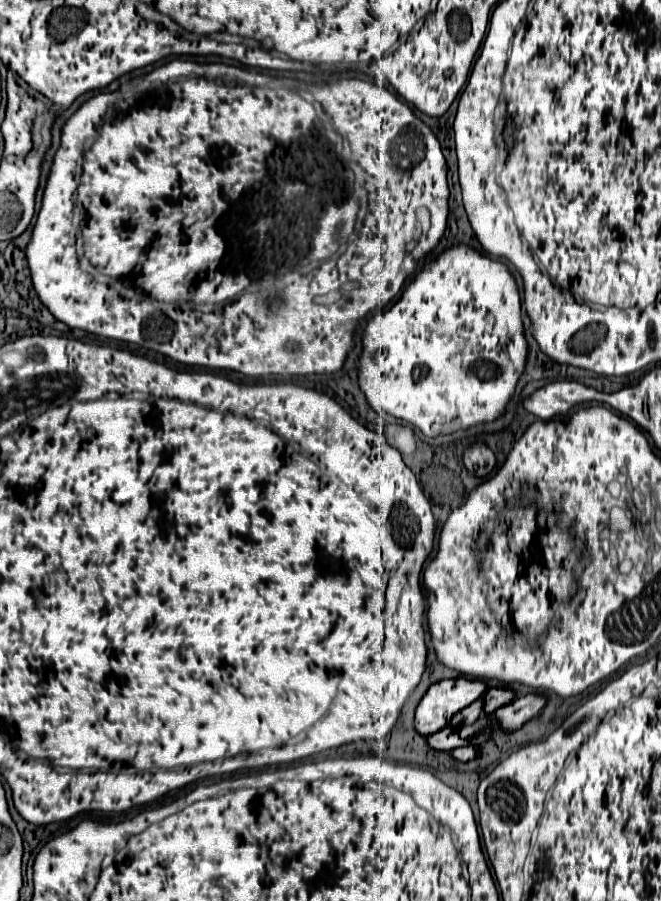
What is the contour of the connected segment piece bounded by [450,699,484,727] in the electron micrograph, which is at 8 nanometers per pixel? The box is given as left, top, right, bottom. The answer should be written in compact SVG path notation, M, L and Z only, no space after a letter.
M478 699L476 703L472 703L464 711L460 711L460 715L454 715L454 719L452 719L450 725L456 727L456 725L464 725L464 723L474 723L480 717L482 711L484 711L484 701Z

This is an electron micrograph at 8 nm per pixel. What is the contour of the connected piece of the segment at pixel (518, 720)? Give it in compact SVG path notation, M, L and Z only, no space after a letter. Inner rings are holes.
M528 693L524 697L518 697L514 703L504 705L502 709L496 711L496 717L500 719L502 729L514 731L522 727L528 719L536 717L546 705L546 695L540 693Z

